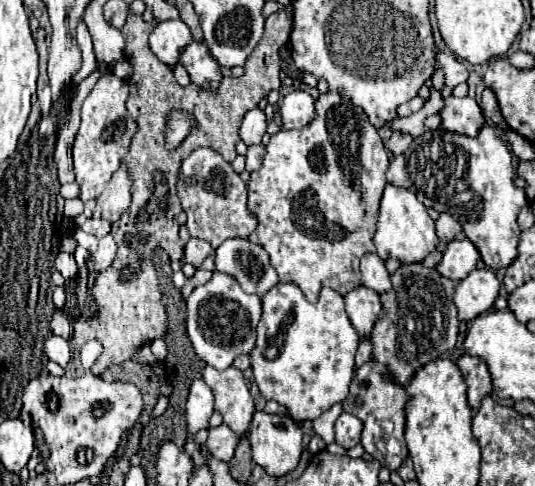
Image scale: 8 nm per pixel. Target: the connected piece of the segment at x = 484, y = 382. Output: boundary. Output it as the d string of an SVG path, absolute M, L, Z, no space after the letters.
M461 356L459 362L457 362L463 378L465 378L465 384L467 384L467 400L469 400L469 406L471 410L479 408L481 400L485 396L491 394L491 374L487 370L487 366L483 364L483 360L479 358L473 358L473 356Z

